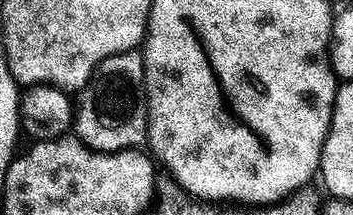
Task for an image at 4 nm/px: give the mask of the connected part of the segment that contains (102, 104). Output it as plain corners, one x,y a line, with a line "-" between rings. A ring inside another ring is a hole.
128,50
115,56
107,56
95,68
89,83
75,98
75,134
92,150
113,154
116,150
136,150
146,145
149,137
147,96
145,95
145,60
137,50

